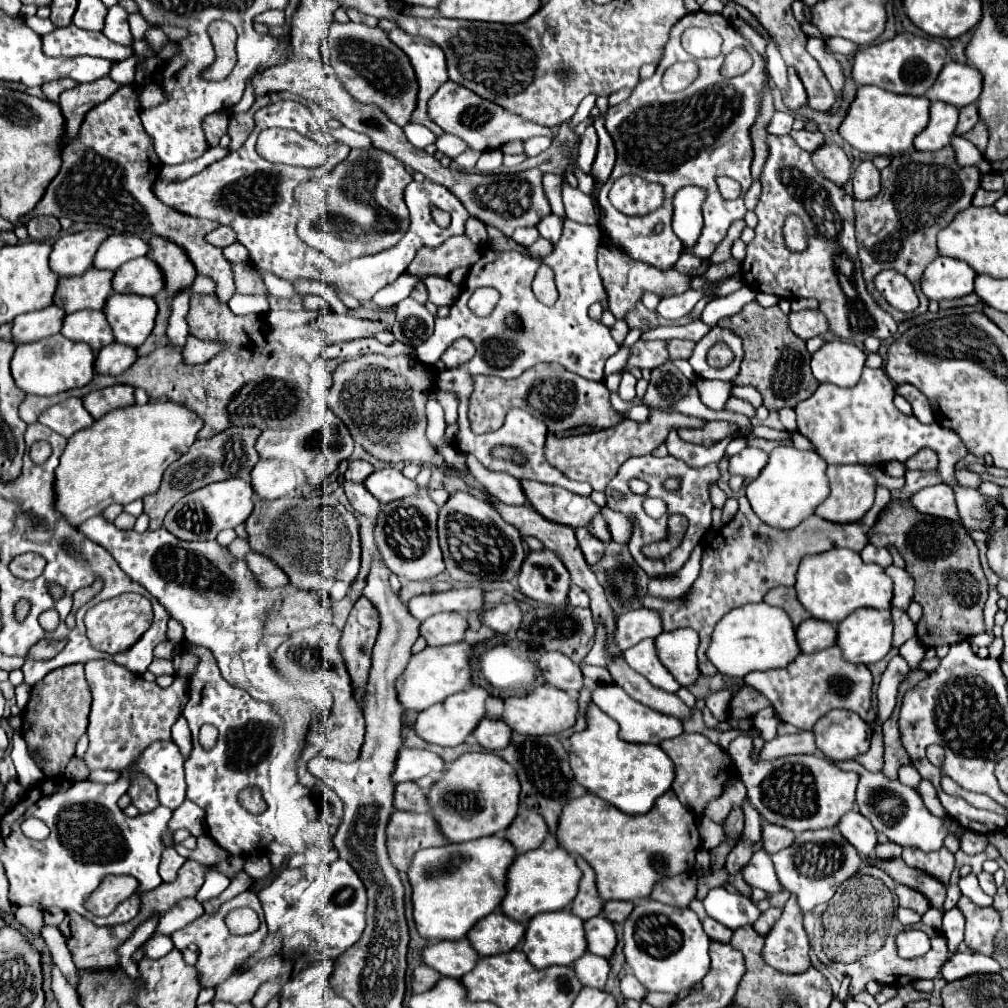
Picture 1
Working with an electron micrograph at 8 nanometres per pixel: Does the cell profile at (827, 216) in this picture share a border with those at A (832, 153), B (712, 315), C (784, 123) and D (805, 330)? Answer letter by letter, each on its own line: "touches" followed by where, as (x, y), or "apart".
A: touches (822, 173)
B: touches (750, 288)
C: touches (777, 135)
D: touches (826, 320)

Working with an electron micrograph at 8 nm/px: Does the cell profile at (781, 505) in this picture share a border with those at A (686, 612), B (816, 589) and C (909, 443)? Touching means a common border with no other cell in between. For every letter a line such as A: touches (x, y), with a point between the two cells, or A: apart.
A: touches (766, 522)
B: apart
C: touches (821, 457)

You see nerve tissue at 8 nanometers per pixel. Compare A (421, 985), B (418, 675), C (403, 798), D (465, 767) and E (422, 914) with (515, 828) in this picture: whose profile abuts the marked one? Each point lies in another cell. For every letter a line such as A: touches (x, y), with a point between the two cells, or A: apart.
A: apart
B: apart
C: apart
D: touches (512, 821)
E: touches (510, 843)

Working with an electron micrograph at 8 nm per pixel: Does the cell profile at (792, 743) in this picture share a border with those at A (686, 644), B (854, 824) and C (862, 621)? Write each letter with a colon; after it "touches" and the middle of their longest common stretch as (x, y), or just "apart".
A: apart
B: apart
C: apart

